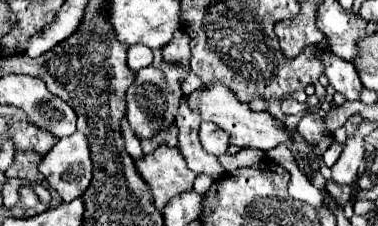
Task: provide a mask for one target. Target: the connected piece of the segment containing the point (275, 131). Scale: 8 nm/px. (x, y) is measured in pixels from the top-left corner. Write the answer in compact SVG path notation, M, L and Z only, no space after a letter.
M215 82L213 86L205 86L201 92L191 94L191 96L187 98L187 102L189 102L191 110L193 110L195 114L199 114L203 120L213 122L213 124L217 124L221 130L229 132L229 134L231 134L231 144L241 146L241 148L257 148L257 150L263 150L263 152L273 150L273 148L277 148L277 146L283 144L283 146L287 146L287 148L291 150L291 154L293 154L295 160L307 160L307 162L309 162L307 172L305 172L305 176L307 176L309 180L313 180L313 176L319 172L317 156L311 152L311 150L313 150L313 144L311 144L311 142L305 142L305 138L297 136L297 146L295 146L295 134L291 134L291 132L283 126L281 120L275 120L275 118L273 118L271 114L267 114L267 112L253 112L253 110L249 110L249 106L243 104L243 102L239 102L239 100L235 98L235 94L233 94L227 86L223 86L221 82Z

